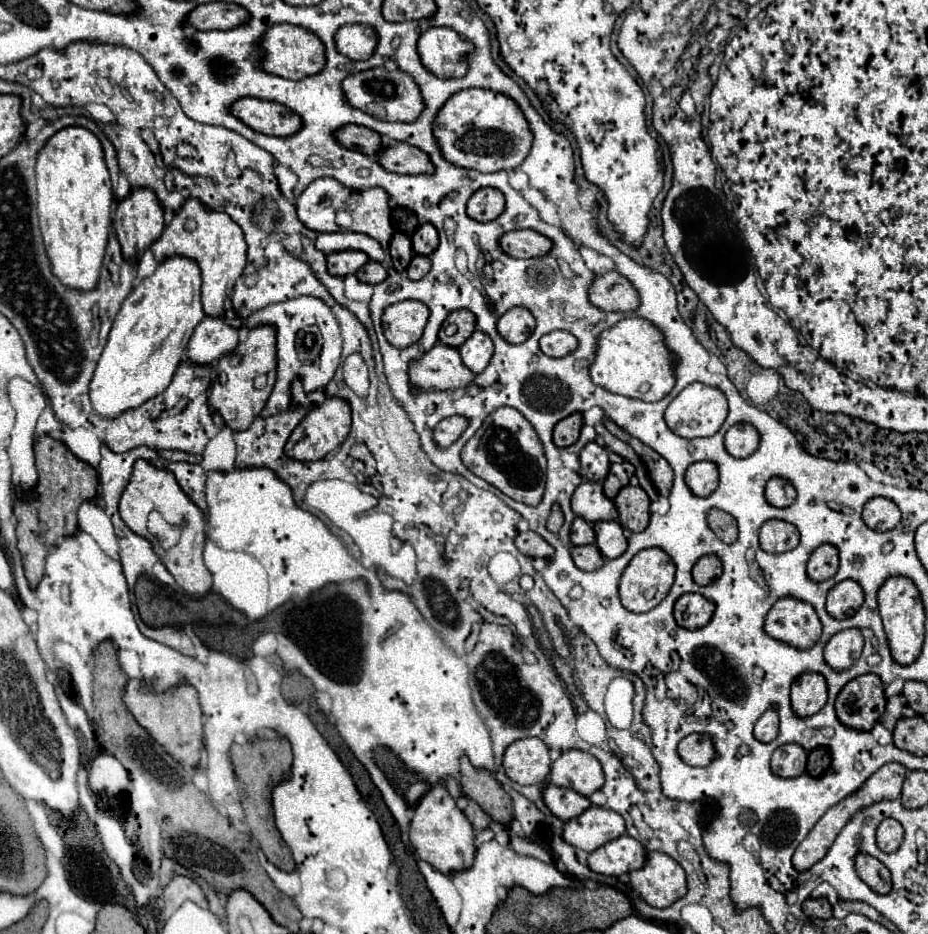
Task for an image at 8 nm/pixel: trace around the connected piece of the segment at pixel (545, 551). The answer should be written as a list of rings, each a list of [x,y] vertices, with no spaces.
[[[535,531],[519,533],[517,539],[515,539],[515,545],[527,557],[545,557],[545,559],[549,559],[553,555],[553,547],[549,547],[549,543],[545,543],[545,539],[541,539],[541,535],[537,535]]]

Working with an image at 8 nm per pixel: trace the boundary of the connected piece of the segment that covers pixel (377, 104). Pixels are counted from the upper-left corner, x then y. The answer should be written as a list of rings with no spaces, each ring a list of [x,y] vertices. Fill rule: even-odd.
[[[375,67],[369,71],[353,73],[343,81],[343,93],[345,93],[345,99],[353,107],[357,107],[373,117],[385,119],[385,121],[411,123],[411,121],[417,121],[417,117],[425,109],[425,101],[421,99],[421,91],[419,91],[415,79],[401,69],[385,71],[383,67]]]

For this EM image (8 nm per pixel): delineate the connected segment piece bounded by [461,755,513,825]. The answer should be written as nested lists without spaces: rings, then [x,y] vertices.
[[[465,755],[461,757],[461,789],[463,795],[477,801],[495,821],[509,825],[513,819],[513,805],[501,783],[489,771],[473,767]]]

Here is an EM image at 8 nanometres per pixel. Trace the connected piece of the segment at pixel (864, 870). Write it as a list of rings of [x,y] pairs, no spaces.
[[[857,853],[855,855],[855,869],[857,875],[877,893],[889,893],[891,891],[891,873],[889,869],[875,857]]]

